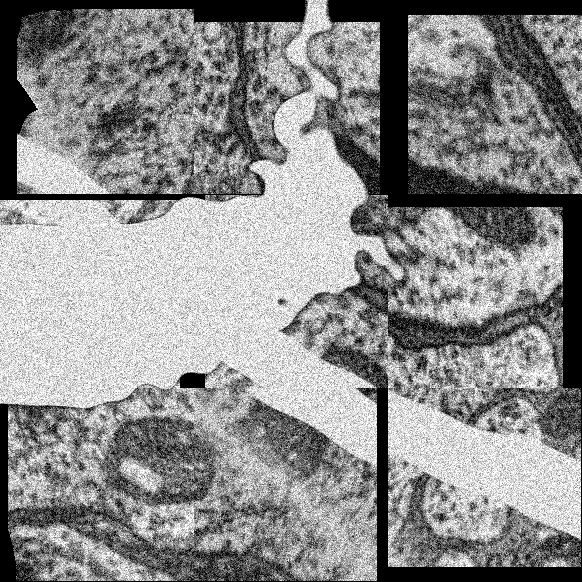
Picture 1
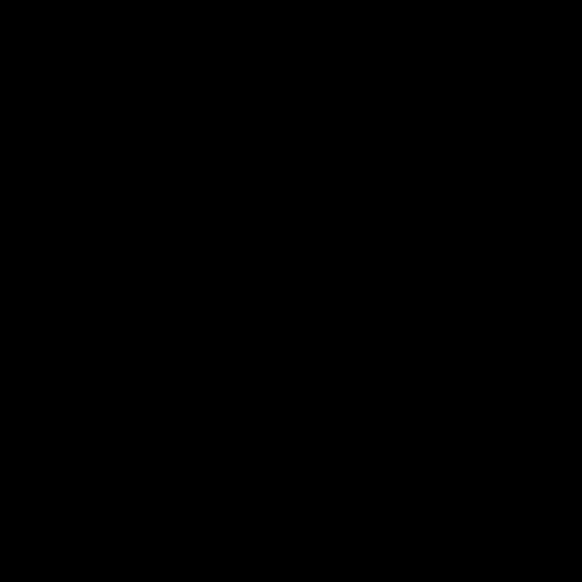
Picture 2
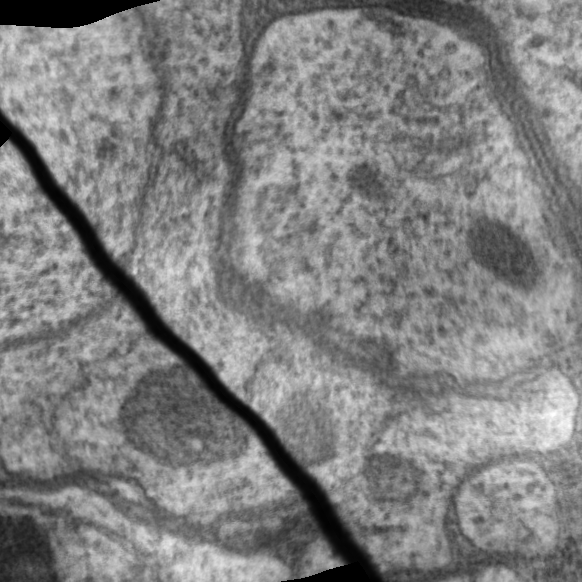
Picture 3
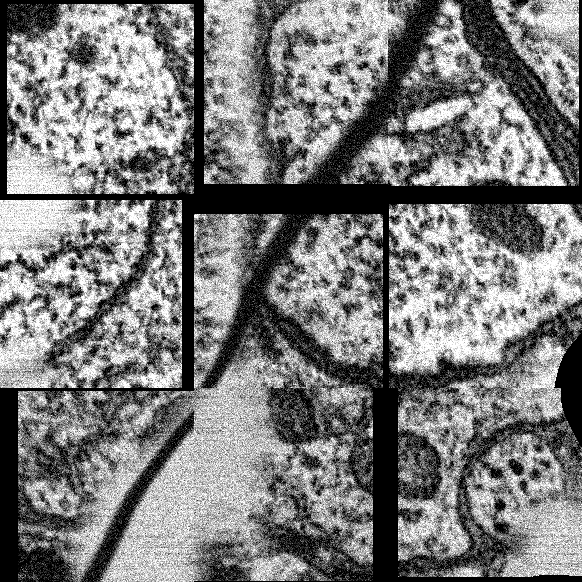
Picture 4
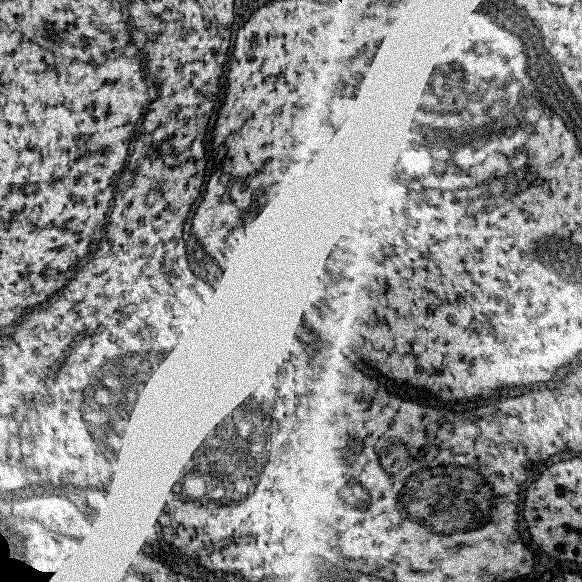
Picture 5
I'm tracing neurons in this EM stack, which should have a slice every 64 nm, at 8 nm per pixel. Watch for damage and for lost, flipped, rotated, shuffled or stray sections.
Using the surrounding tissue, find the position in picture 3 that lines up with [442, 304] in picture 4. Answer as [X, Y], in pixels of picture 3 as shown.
[446, 330]

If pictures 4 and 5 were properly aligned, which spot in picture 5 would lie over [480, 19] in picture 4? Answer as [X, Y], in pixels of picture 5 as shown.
[528, 51]

